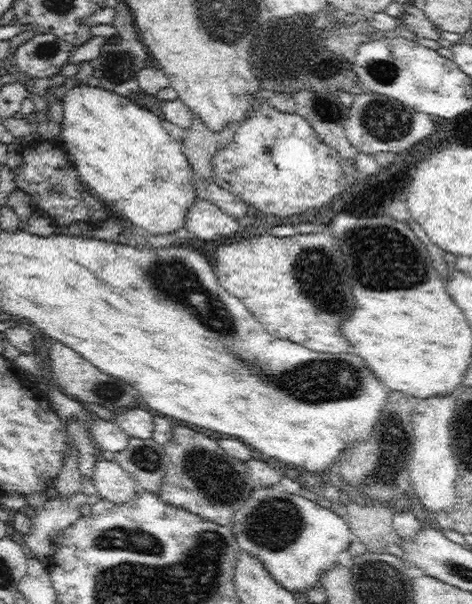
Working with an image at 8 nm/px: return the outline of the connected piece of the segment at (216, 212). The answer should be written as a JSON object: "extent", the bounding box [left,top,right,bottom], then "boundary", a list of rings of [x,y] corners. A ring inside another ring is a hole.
{"extent":[187,197,244,241],"boundary":[[[201,197],[196,199],[187,215],[187,233],[205,241],[235,234],[243,229],[244,225],[236,217]]]}

